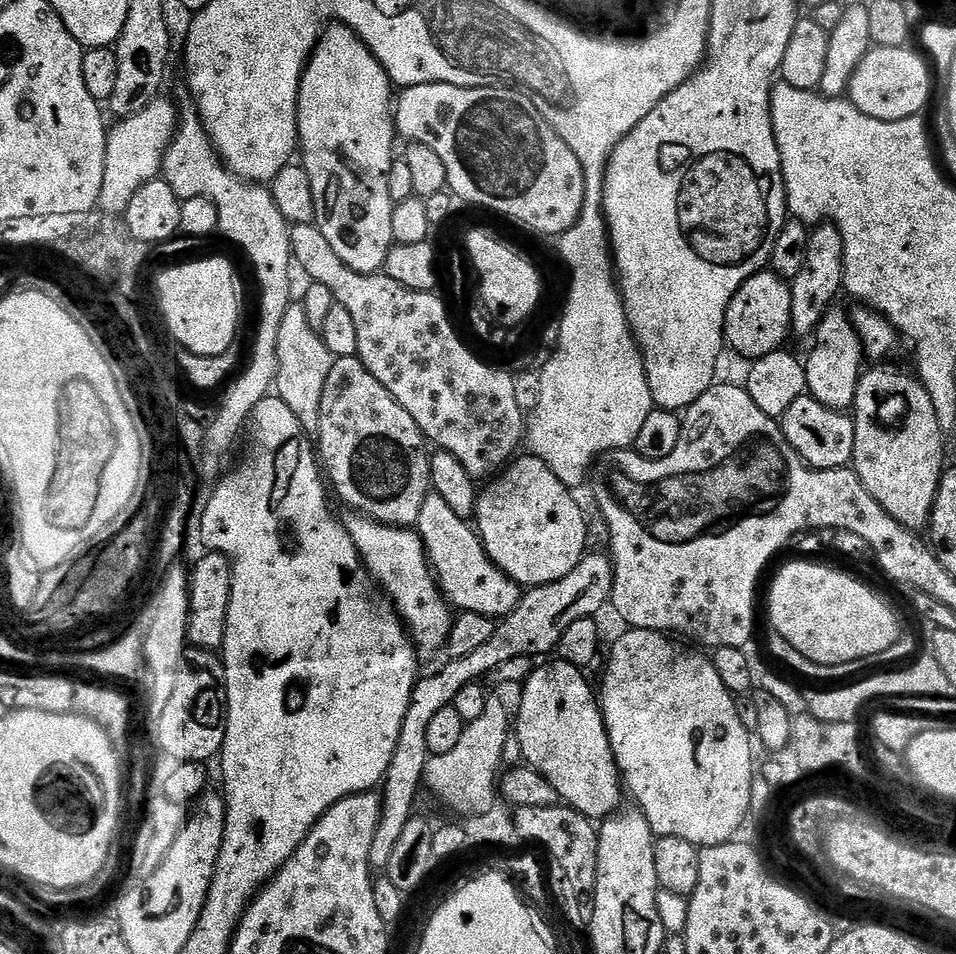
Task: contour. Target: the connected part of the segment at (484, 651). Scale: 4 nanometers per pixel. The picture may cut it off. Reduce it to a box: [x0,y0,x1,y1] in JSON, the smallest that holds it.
[368,551,614,874]

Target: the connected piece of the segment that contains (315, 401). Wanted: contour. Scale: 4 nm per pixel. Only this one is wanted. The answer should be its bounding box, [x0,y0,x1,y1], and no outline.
[274,303,333,434]

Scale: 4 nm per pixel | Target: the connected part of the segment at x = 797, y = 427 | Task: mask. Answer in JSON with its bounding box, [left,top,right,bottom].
[779,394,854,470]

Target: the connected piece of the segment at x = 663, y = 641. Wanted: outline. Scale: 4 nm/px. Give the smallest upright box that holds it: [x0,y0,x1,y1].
[598,628,754,849]

